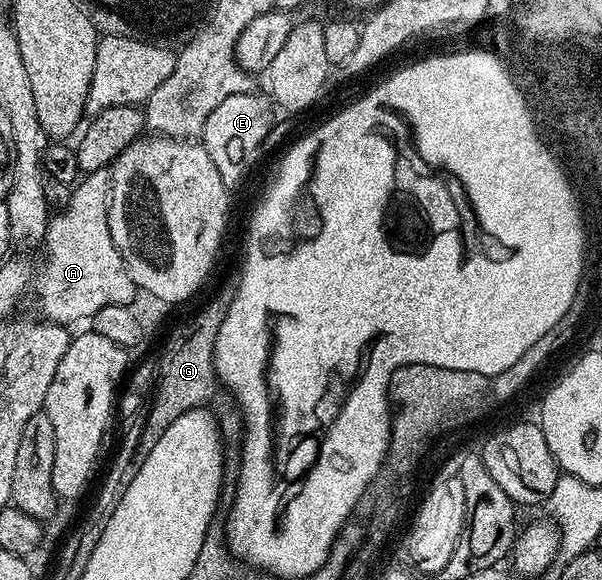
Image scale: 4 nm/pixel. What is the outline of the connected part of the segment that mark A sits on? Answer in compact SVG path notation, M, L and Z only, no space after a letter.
M108 170L88 172L72 188L70 203L49 220L45 227L45 264L41 267L41 311L50 323L74 325L80 319L92 320L99 309L107 305L130 306L133 298L139 295L139 288L133 283L131 273L119 253L115 249L115 241L111 241L109 228L109 196L111 194L111 175Z

